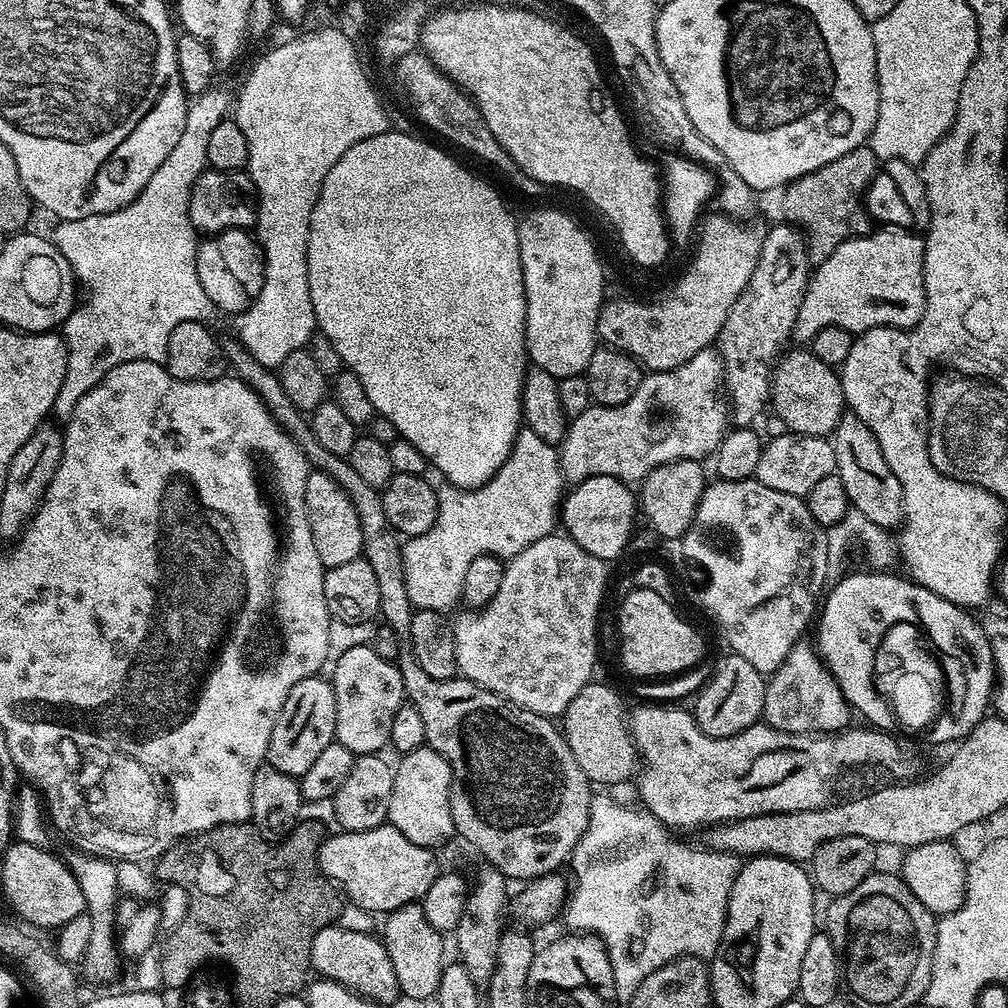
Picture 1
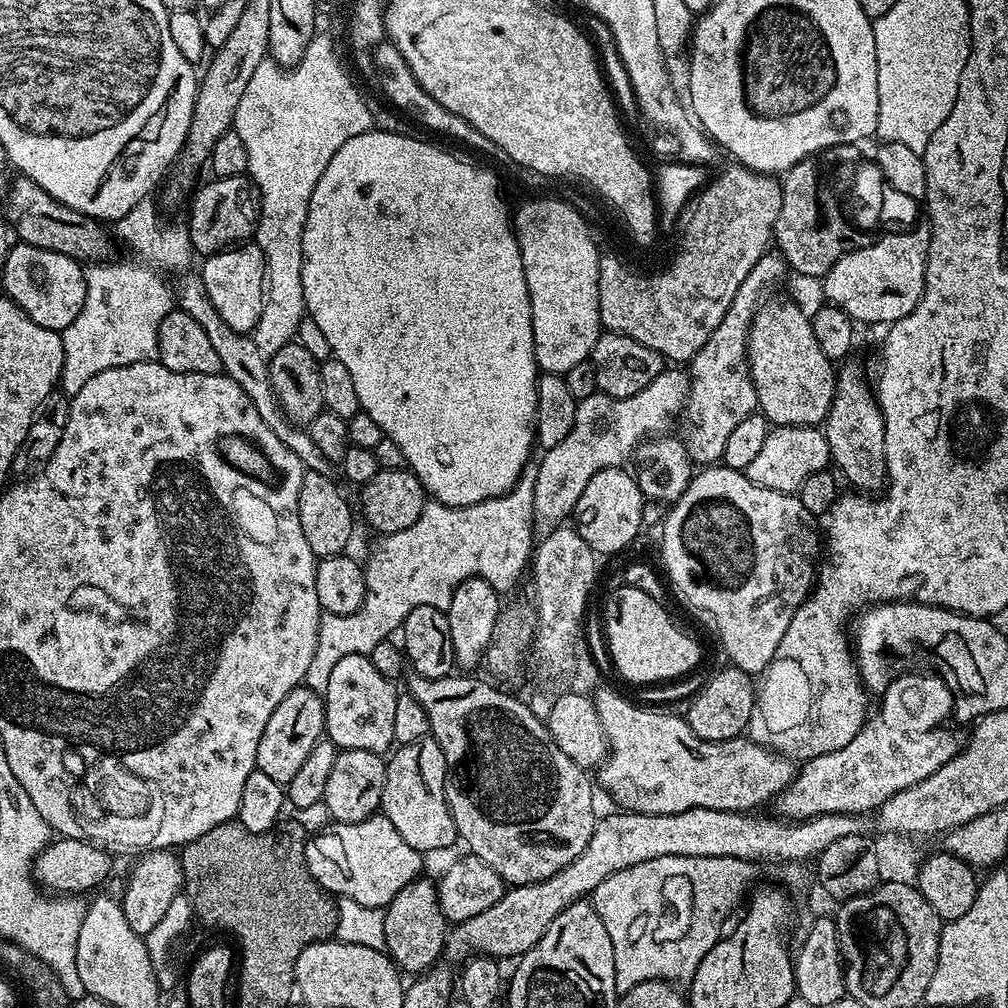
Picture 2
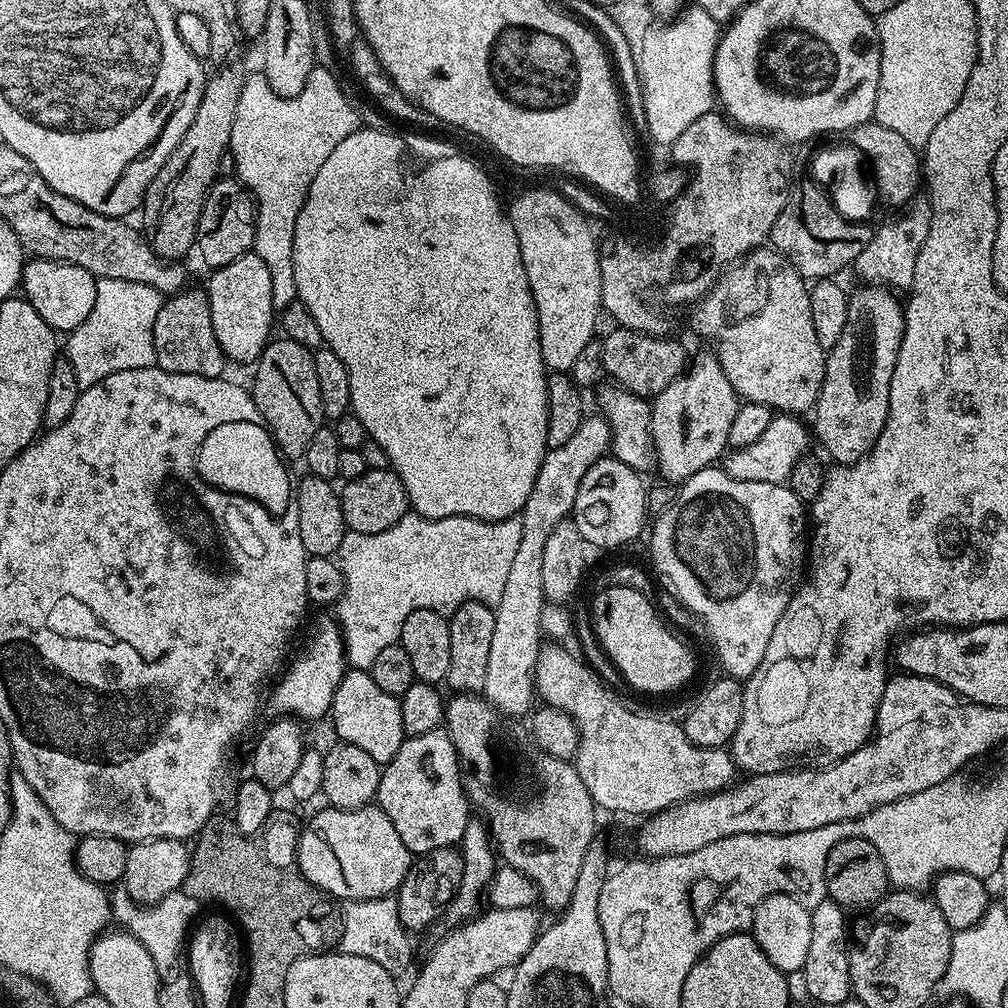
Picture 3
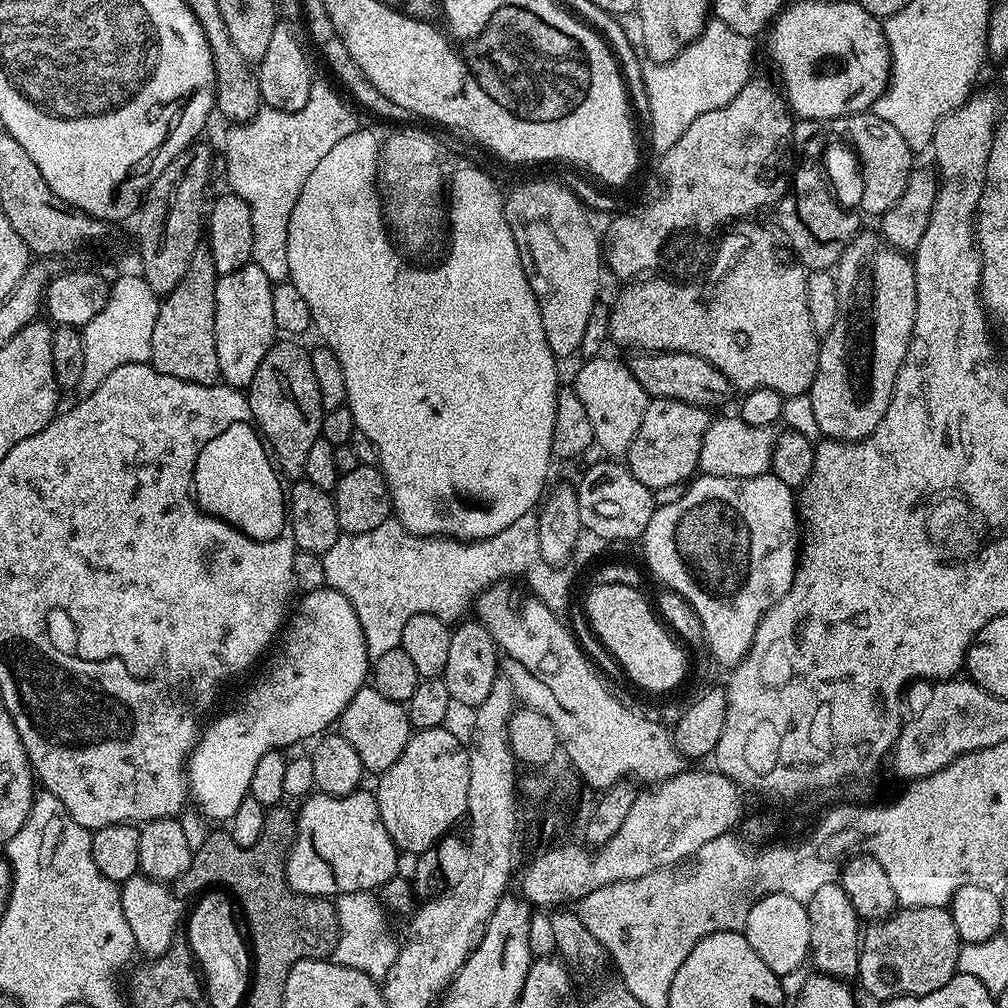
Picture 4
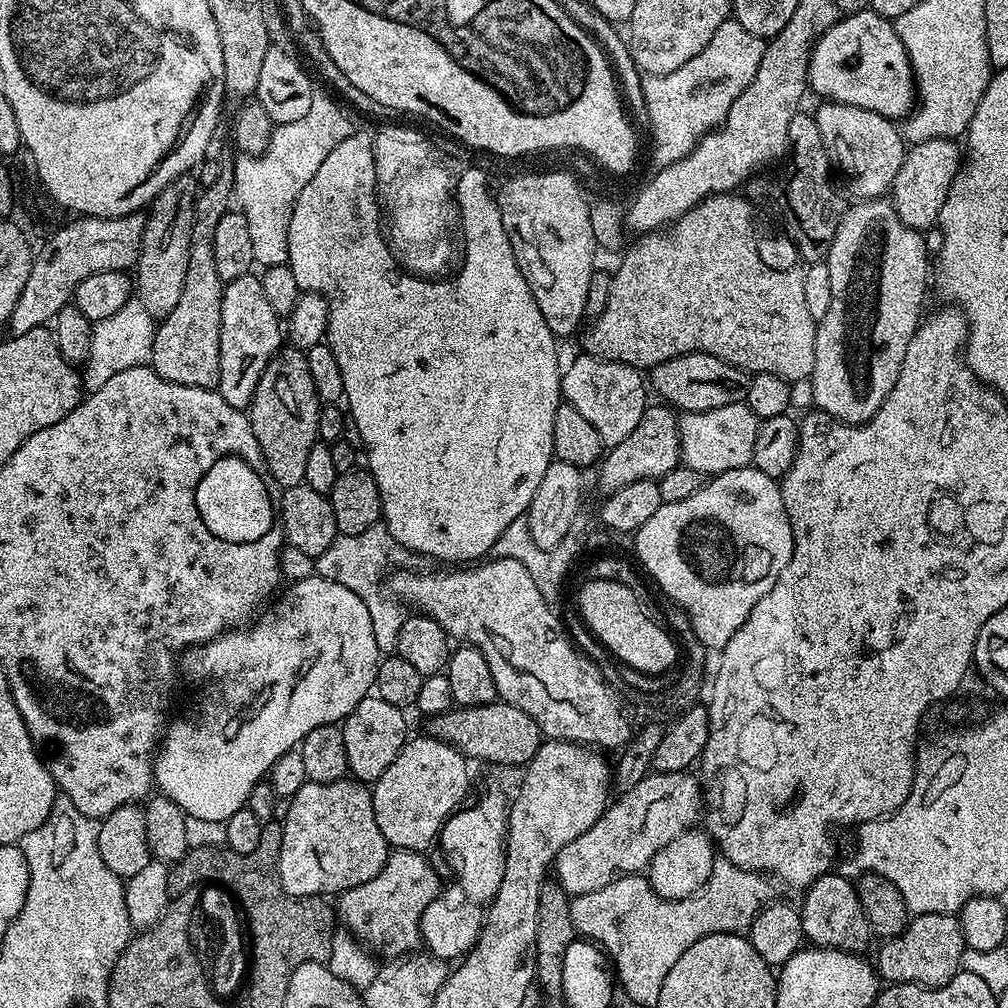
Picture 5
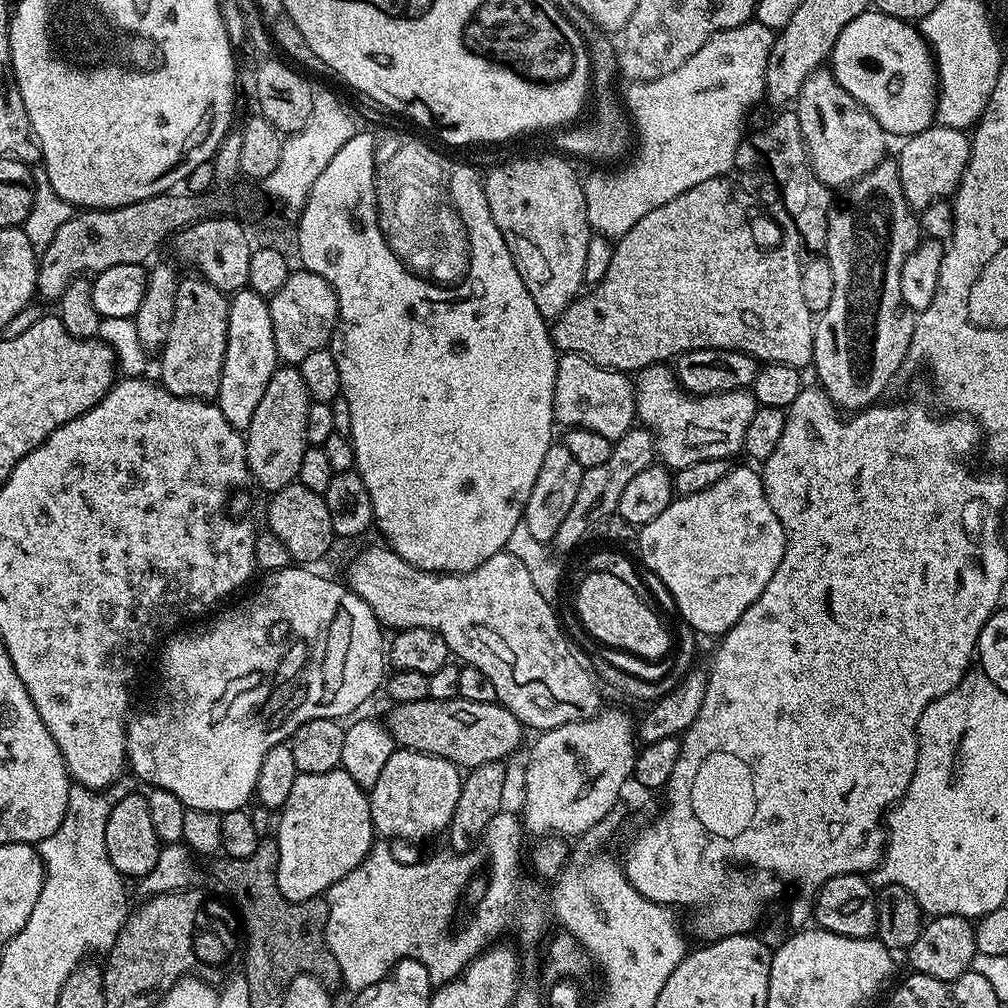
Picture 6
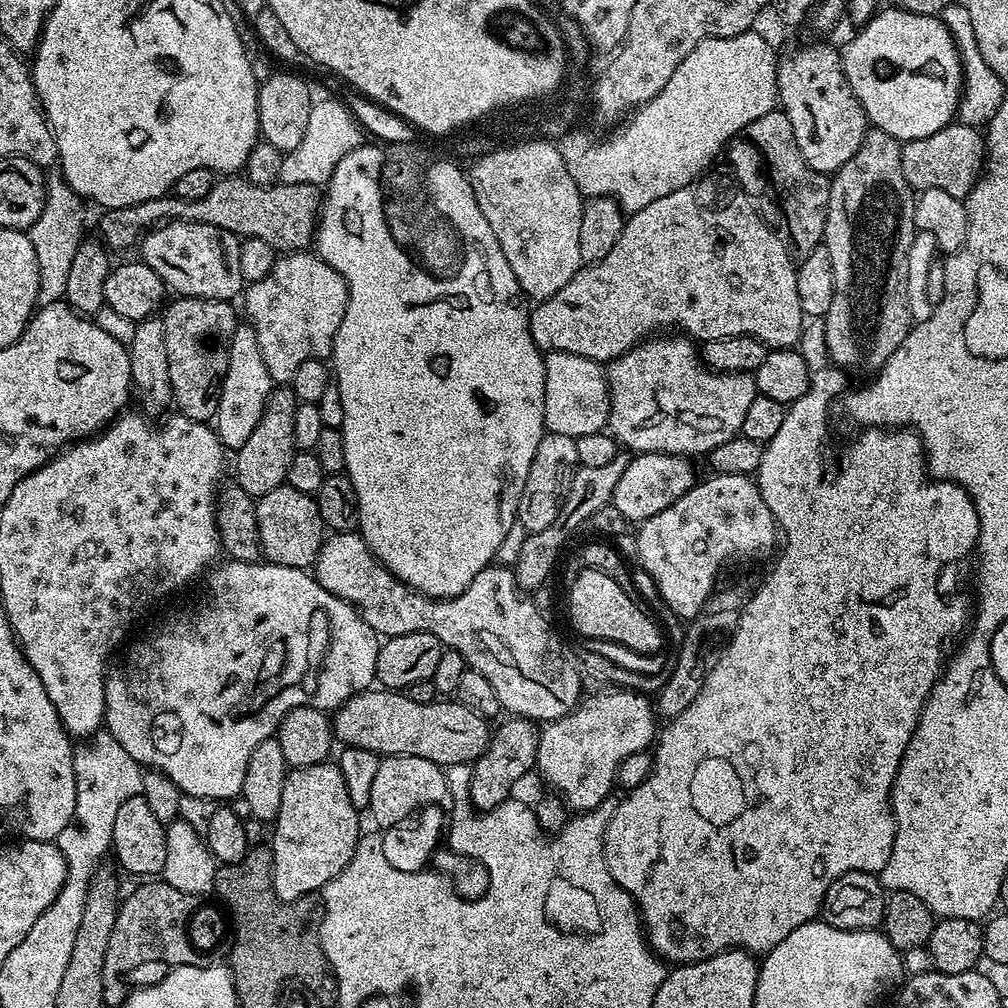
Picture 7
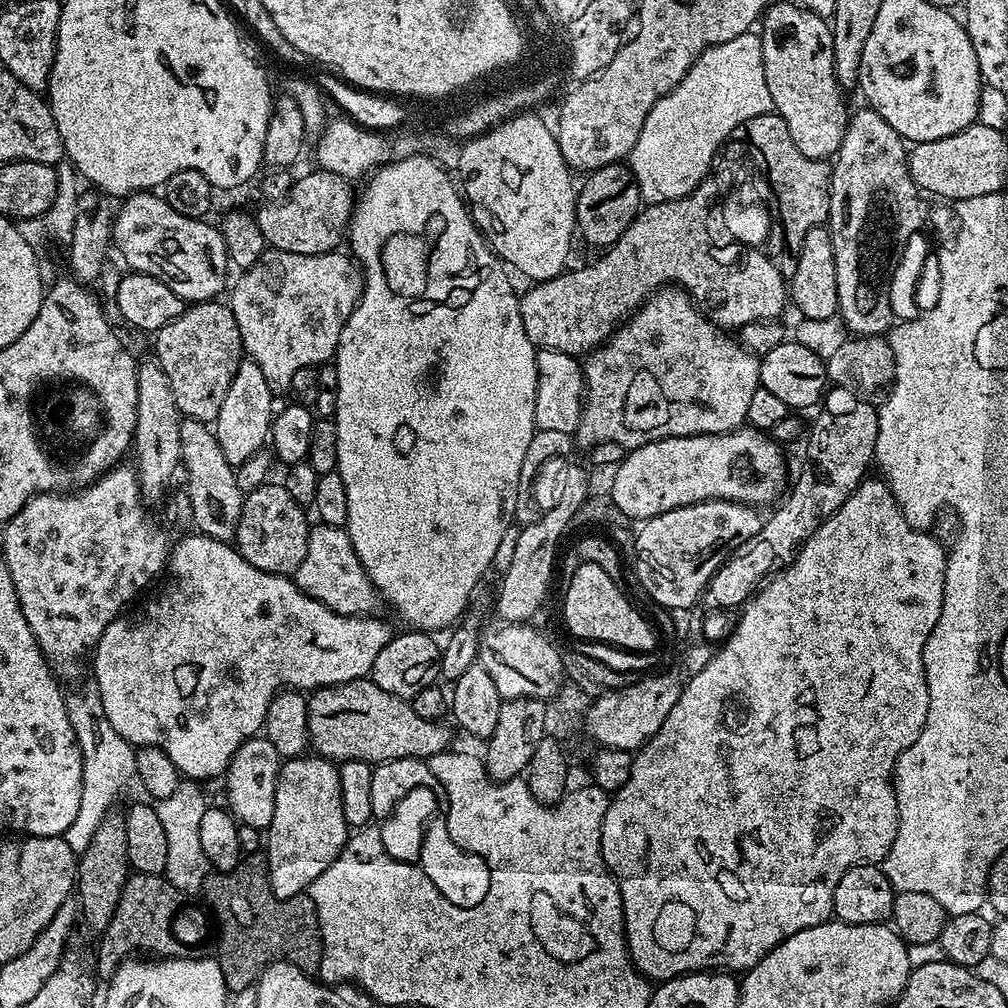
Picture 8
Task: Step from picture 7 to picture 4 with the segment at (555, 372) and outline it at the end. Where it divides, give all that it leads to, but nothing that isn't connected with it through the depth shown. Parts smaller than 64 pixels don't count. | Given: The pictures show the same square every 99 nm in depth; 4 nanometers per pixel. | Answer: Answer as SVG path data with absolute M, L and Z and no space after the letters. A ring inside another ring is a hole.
M601 354L585 359L583 363L576 372L574 387L594 426L595 447L608 455L605 457L623 457L630 442L634 442L634 434L638 434L638 426L642 426L642 414L646 414L649 394L638 386L638 378L634 378L623 359L611 360L608 354Z

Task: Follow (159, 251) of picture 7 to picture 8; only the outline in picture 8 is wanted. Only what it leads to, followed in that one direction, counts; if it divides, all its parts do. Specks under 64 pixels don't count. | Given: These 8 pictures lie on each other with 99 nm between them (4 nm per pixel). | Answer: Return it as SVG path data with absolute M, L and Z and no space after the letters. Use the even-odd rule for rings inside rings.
M155 191L133 192L123 201L124 204L115 209L112 221L112 242L115 251L120 251L120 256L129 265L133 272L150 274L150 278L158 278L158 282L166 282L178 298L185 302L203 302L216 300L219 292L224 288L224 279L230 273L226 242L222 238L219 227L215 223L208 224L207 219L195 220L186 218L186 214L178 214L164 201L163 195Z

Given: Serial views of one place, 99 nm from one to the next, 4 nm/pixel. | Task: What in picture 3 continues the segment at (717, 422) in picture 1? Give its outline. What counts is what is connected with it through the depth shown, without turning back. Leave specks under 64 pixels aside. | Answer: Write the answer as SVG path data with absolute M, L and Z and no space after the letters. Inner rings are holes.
M599 414L585 415L582 426L563 446L549 448L544 454L544 461L538 470L538 478L534 478L534 486L530 490L530 498L526 498L524 508L519 512L522 522L522 542L514 553L514 562L510 565L510 574L506 577L506 586L502 589L502 602L494 606L494 639L490 641L490 659L486 665L486 682L482 693L483 699L492 703L503 716L524 718L533 711L536 695L536 659L540 657L542 647L542 621L546 607L544 583L542 582L542 558L546 554L546 542L550 534L554 534L554 526L558 522L569 519L572 515L574 498L578 498L578 486L582 486L582 478L586 478L586 470L594 466L594 462L609 455L612 446L612 431L603 416Z

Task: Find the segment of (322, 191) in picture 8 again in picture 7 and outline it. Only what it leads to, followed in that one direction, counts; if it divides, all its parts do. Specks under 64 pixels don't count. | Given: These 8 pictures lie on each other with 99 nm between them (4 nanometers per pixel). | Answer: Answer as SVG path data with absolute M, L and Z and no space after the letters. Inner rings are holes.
M228 174L217 179L210 194L206 198L197 200L183 200L175 194L159 196L150 202L138 202L129 208L110 208L103 213L100 220L100 232L103 243L109 249L128 248L137 243L144 233L170 220L192 220L195 224L213 224L222 230L230 230L241 238L262 238L262 242L270 242L270 246L284 254L291 254L297 250L304 250L313 243L316 235L316 225L320 218L322 192L314 184L286 184L277 182L268 188L252 184L247 178L236 174Z

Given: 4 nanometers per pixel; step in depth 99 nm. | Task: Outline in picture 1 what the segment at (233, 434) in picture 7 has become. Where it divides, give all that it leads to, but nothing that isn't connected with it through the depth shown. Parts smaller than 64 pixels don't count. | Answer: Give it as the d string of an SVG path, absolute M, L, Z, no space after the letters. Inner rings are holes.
M243 228L218 232L199 241L197 246L197 272L198 282L202 286L202 290L206 290L209 305L213 309L221 308L224 312L239 314L247 310L254 299L254 290L259 290L262 286L264 281L264 253L261 252L257 241Z

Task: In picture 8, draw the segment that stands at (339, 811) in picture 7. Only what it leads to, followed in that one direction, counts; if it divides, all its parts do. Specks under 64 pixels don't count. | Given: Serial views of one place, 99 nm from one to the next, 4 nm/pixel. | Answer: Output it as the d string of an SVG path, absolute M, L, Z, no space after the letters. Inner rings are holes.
M315 754L285 759L274 790L274 818L266 829L268 881L272 893L279 900L307 893L314 878L338 858L349 835L346 814L342 814L339 767Z

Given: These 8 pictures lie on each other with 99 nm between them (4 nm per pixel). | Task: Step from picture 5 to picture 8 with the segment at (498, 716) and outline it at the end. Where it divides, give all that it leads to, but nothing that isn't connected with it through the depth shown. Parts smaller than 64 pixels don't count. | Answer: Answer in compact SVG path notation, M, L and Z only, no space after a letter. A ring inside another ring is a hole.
M371 678L351 680L337 684L334 688L315 689L307 697L308 701L308 742L315 755L333 762L345 760L365 760L367 764L377 765L390 762L394 758L418 758L427 760L439 752L449 751L453 729L447 728L440 720L427 720L414 710L414 706L401 696L386 694Z

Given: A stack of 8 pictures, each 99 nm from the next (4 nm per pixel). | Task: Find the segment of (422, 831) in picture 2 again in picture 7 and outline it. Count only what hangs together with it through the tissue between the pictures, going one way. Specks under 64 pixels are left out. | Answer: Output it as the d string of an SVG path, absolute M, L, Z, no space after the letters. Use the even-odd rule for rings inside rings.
M385 756L378 766L378 775L370 786L370 802L367 811L372 812L372 820L381 824L381 829L392 828L411 821L421 809L431 804L447 805L450 797L445 769L426 758L409 756Z

